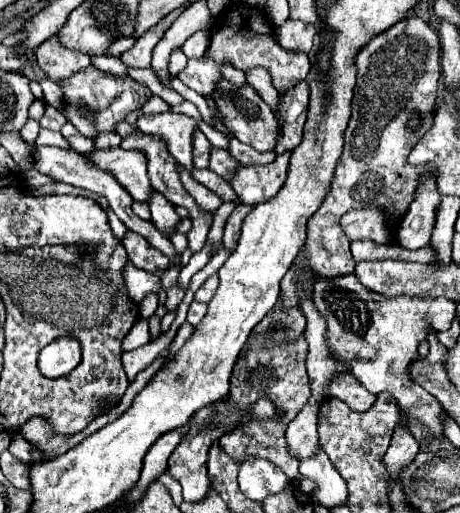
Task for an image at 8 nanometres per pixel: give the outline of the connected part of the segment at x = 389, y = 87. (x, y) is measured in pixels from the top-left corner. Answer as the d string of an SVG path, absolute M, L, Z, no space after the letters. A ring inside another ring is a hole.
M406 18L396 22L392 28L376 34L372 42L368 42L360 54L356 56L356 86L354 86L354 98L352 98L352 116L344 132L344 152L336 164L334 178L330 184L330 192L324 198L322 206L316 210L316 214L308 220L308 238L304 244L304 254L310 258L308 264L312 266L312 282L314 278L332 278L340 274L350 274L354 270L356 262L351 254L348 238L344 238L340 230L340 216L348 212L350 208L364 208L364 206L376 206L376 208L396 208L400 212L406 212L418 178L424 172L434 172L434 166L408 166L406 158L416 144L416 138L424 134L424 130L432 122L432 104L438 90L438 78L440 78L440 36L434 34L434 28L420 20L420 18ZM412 118L420 118L420 128L412 130Z

